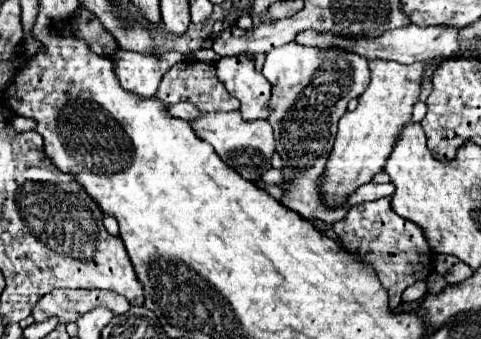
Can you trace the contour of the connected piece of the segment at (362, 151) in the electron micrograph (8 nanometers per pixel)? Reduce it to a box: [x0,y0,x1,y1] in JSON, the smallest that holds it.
[320,59,426,207]

